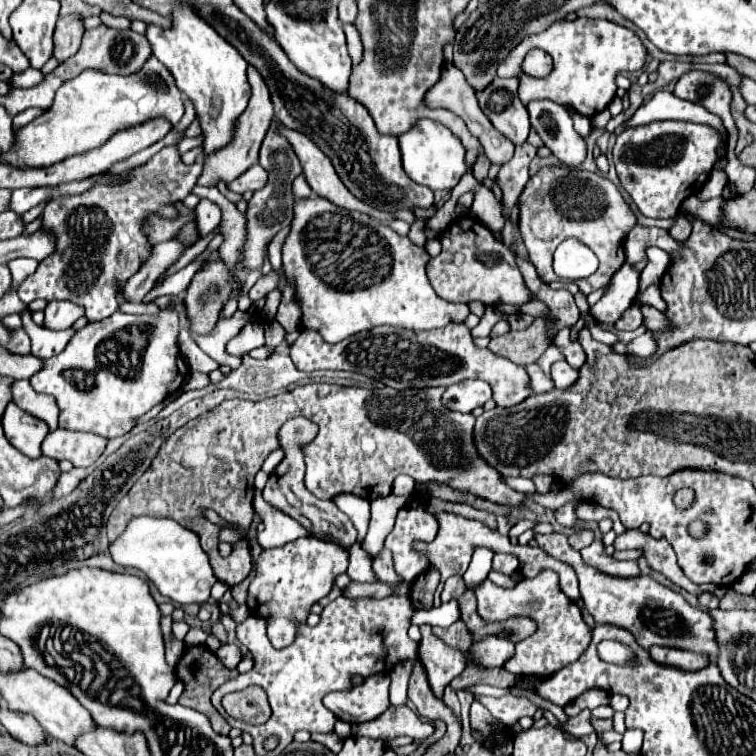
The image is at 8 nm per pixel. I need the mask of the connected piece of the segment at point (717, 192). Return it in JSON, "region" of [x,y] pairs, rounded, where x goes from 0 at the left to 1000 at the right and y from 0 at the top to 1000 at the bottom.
{"region":[[[942,226],[939,234],[937,234],[937,239],[931,242],[931,247],[926,250],[923,261],[929,266],[942,263],[942,261],[952,261],[955,253],[958,253],[958,247],[960,247],[960,242],[963,242],[963,234],[960,234],[958,226]]]}

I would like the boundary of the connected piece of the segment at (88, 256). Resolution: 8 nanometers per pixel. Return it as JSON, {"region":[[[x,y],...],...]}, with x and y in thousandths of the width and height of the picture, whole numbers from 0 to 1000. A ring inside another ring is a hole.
{"region":[[[225,192],[183,224],[172,226],[159,245],[124,245],[111,255],[69,263],[58,276],[56,300],[74,308],[74,335],[58,343],[48,361],[24,377],[24,393],[32,401],[42,401],[45,396],[90,396],[111,406],[116,425],[146,419],[156,411],[153,372],[172,369],[185,353],[185,345],[190,345],[190,335],[201,329],[188,308],[193,282],[230,287],[230,271],[241,269],[246,258],[254,255],[265,224],[267,210],[246,218],[235,202],[235,192]]]}

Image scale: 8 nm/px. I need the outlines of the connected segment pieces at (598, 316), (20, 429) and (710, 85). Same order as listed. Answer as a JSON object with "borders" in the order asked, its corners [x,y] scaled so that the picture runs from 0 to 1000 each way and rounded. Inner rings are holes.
{"borders":[[[[825,348],[811,364],[802,388],[780,407],[780,417],[794,427],[812,430],[820,422],[820,417],[839,401],[844,374],[847,374],[847,358],[841,358],[839,351]]],[[[13,533],[8,538],[3,562],[5,562],[8,581],[26,599],[32,599],[34,604],[42,604],[42,607],[56,602],[53,589],[56,589],[58,578],[63,575],[63,562],[56,554],[29,544],[21,533]]],[[[910,94],[897,104],[892,123],[894,123],[894,128],[923,136],[923,139],[934,142],[939,149],[947,149],[950,155],[955,155],[955,160],[963,171],[963,181],[966,181],[963,194],[966,197],[974,194],[976,168],[966,152],[968,123],[966,123],[966,115],[955,104],[950,104],[939,97],[931,97],[931,94]]]]}

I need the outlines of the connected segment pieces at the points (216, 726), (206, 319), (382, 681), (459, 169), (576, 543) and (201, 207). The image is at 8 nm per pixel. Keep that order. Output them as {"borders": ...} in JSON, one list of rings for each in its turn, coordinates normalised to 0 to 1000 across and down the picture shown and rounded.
{"borders":[[[[254,853],[254,856],[246,856],[243,866],[238,869],[238,874],[233,880],[233,896],[235,896],[235,901],[243,903],[243,914],[238,919],[238,933],[270,943],[278,951],[280,964],[291,972],[299,972],[304,967],[304,959],[299,956],[299,951],[278,930],[278,922],[280,922],[283,911],[302,901],[302,885],[296,882],[296,877],[272,853]]],[[[296,345],[278,348],[257,364],[243,393],[254,438],[278,440],[283,435],[291,422],[291,409],[304,390],[304,364]]],[[[497,890],[460,914],[434,917],[429,922],[429,933],[458,956],[484,956],[516,935],[513,906],[516,896],[511,890]]],[[[553,157],[545,171],[526,179],[526,189],[529,189],[529,200],[532,200],[534,226],[553,245],[563,245],[571,253],[598,250],[608,239],[608,234],[616,229],[614,194],[608,192],[608,184],[579,160]]],[[[767,700],[767,702],[762,702],[762,705],[757,705],[754,710],[751,710],[751,718],[759,724],[759,726],[770,726],[772,721],[780,721],[786,716],[786,705],[780,702],[780,700]]],[[[267,263],[262,269],[262,274],[259,274],[259,287],[262,287],[259,290],[262,311],[272,313],[275,308],[280,308],[288,300],[288,295],[294,290],[294,279],[291,279],[291,274],[286,269],[280,269],[275,263]]]]}

